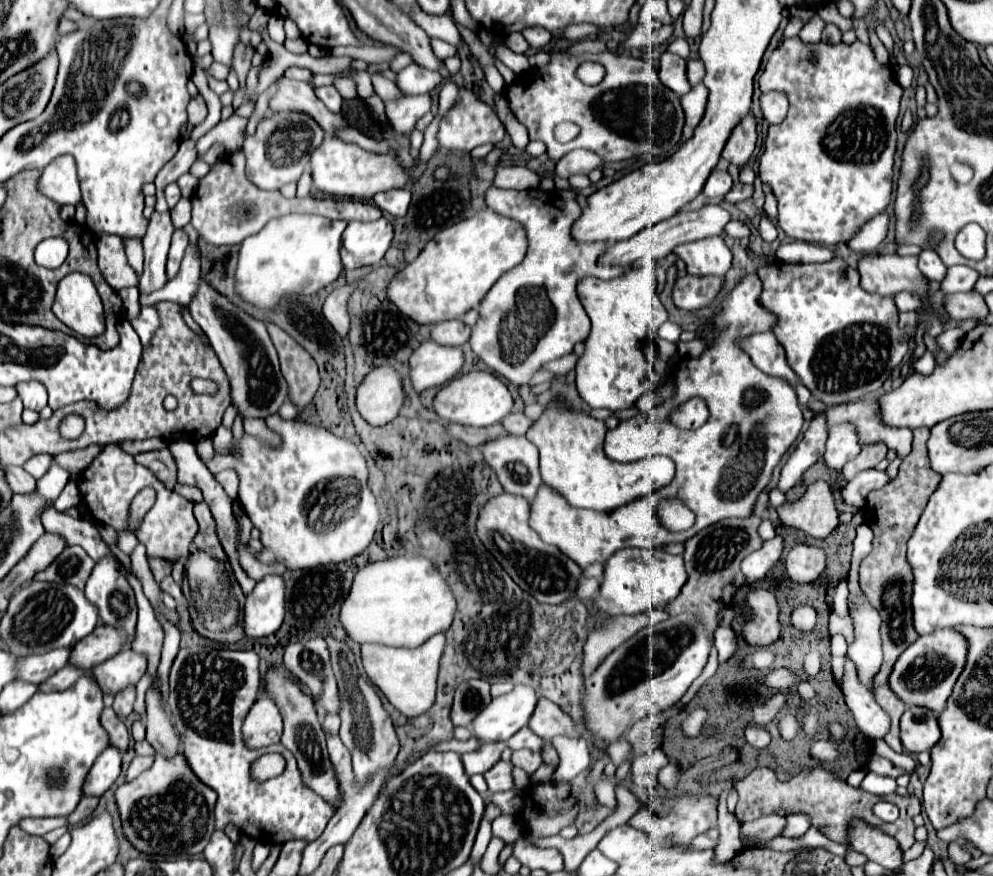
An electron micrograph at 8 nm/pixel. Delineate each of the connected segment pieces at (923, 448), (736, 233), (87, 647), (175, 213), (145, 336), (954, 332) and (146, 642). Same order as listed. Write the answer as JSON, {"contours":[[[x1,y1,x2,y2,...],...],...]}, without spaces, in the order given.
{"contours":[[[921,427,913,431,913,449,903,459,903,465,899,467,899,475,895,481,885,485,883,489,871,491,867,495,867,511,865,519,869,521,869,527,873,529,873,549,863,559,859,569,859,587,867,595,869,603,881,613,881,639,883,639,883,665,881,671,875,677,875,699,877,703,891,715,893,727,897,727,899,717,905,711,905,703,887,687,887,677,891,675,891,667,895,665,895,659,911,645,915,639,919,639,915,627,913,627,913,615,911,615,911,595,913,595,913,571,907,563,907,539,911,537,911,531,915,529,915,523,919,521,919,515,923,513,923,507,927,505,931,493,939,485,941,475,935,473,929,467,927,459,927,439,929,429]],[[729,221,725,231,729,231,731,237,749,237,749,227,741,221]],[[101,623,99,627,95,627,91,635,81,639,73,647,69,663,83,669,91,669,103,663,105,659,117,655,125,645,127,645,127,635,123,635,119,627,107,627]],[[181,199,173,209,171,209,171,221,175,229,183,229,191,219,191,201]],[[145,305,141,307,141,313,135,321,131,321,133,329,137,331,141,343,145,347,149,347,151,343,151,337,155,335,155,331,159,329,159,323,161,323,161,317,159,317,159,311,155,311,155,305]],[[947,329,947,331,943,331,941,335,937,335,935,341,937,341,937,345,939,345,945,353,953,353,953,351,961,345,963,335,965,335,963,329]],[[125,569,123,573,129,577,129,583,135,589,137,595,137,605,139,605,139,619,137,619,137,627,135,627,135,639,131,643,133,651,141,651,149,655,149,673,155,679,155,671,159,665,159,655,161,655,161,645,163,645,163,629,159,625,159,621,153,615,153,609,149,605,149,599,143,595,141,583,131,577]]]}

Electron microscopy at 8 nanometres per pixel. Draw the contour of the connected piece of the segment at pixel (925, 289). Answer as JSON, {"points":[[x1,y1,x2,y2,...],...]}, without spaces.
{"points":[[865,255,859,261,859,275,861,275,861,287,867,293,877,293,877,295,885,295,885,297,895,297,901,291,907,291,911,295,917,295,921,305,919,305,919,313,921,313,921,321,919,321,919,341,921,335,925,333,925,325,931,317,937,317,933,303,931,303,931,293,929,293,929,281,925,279,925,275,919,271,917,267,917,257,899,257,899,255]]}

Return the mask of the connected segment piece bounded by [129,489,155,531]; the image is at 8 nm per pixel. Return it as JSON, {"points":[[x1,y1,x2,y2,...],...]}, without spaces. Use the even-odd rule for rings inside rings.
{"points":[[145,489,143,493,139,493,129,509,129,529,137,531,143,515,149,511,149,507,155,503,155,491,153,489]]}

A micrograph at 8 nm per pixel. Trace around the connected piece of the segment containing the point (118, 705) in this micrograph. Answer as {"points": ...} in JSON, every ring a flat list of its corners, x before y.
{"points":[[125,687,123,691,119,691,119,695,115,695,113,711,119,717,127,717,133,711,133,703,135,703,135,687]]}

